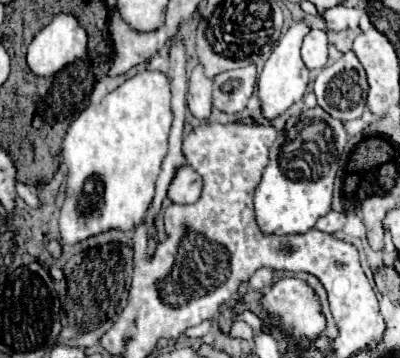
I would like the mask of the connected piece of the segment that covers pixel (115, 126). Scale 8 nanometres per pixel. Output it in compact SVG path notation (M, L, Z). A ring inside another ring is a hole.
M138 72L128 78L120 88L110 92L98 108L88 106L68 128L62 144L62 158L68 166L66 200L60 210L60 236L64 244L78 244L90 236L98 236L106 230L132 230L144 222L146 210L154 198L154 182L160 172L160 164L168 150L168 132L172 124L170 110L170 82L162 72ZM88 176L100 176L100 198L90 198L84 192L84 180Z

